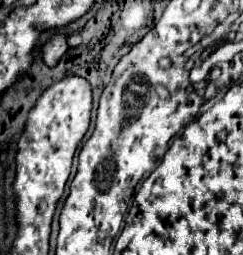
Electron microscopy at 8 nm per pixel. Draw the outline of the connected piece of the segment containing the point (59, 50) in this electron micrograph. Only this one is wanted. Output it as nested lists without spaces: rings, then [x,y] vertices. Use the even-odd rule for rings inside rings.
[[[54,35],[43,47],[43,61],[49,67],[55,67],[57,61],[67,52],[67,39],[63,35]]]

